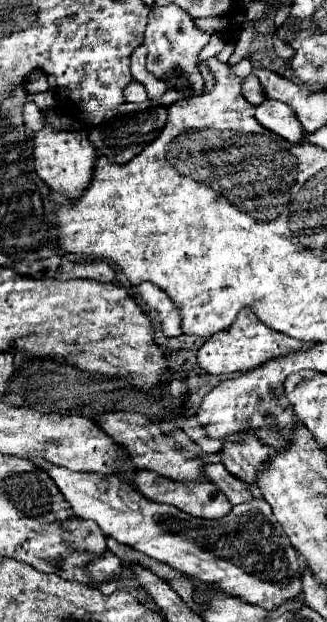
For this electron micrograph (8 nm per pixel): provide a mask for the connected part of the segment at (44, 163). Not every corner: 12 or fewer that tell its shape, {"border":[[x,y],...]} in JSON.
{"border":[[80,131],[34,133],[34,169],[50,189],[80,197],[96,149]]}

